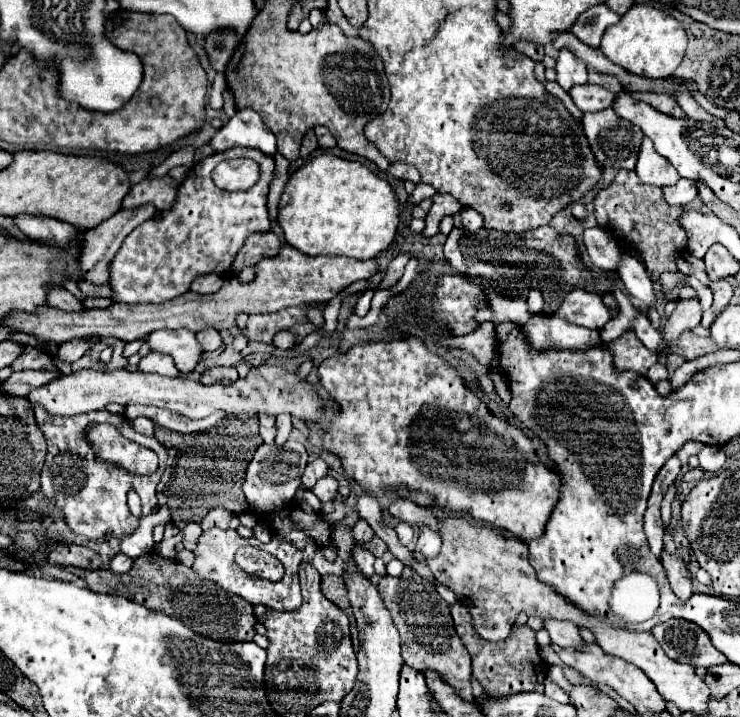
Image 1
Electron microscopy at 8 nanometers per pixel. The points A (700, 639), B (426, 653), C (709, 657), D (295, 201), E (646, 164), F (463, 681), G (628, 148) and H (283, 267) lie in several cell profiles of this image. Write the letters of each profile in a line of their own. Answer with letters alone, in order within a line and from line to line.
A C
B F
D
E
G
H

